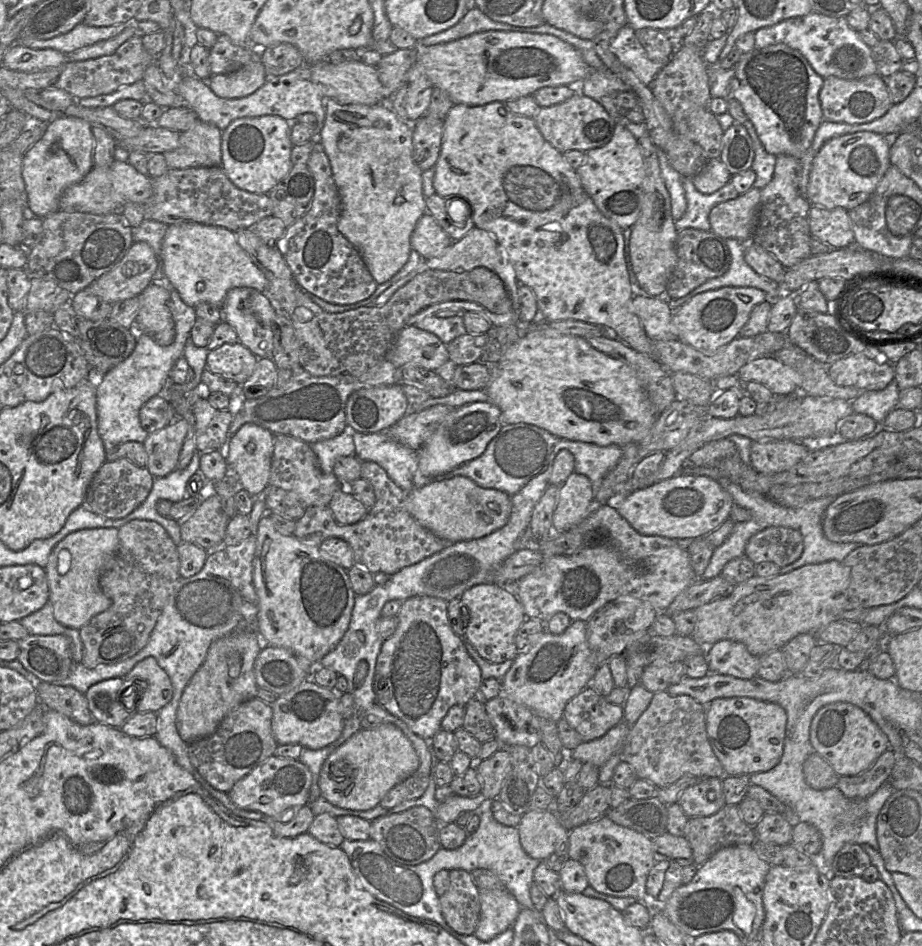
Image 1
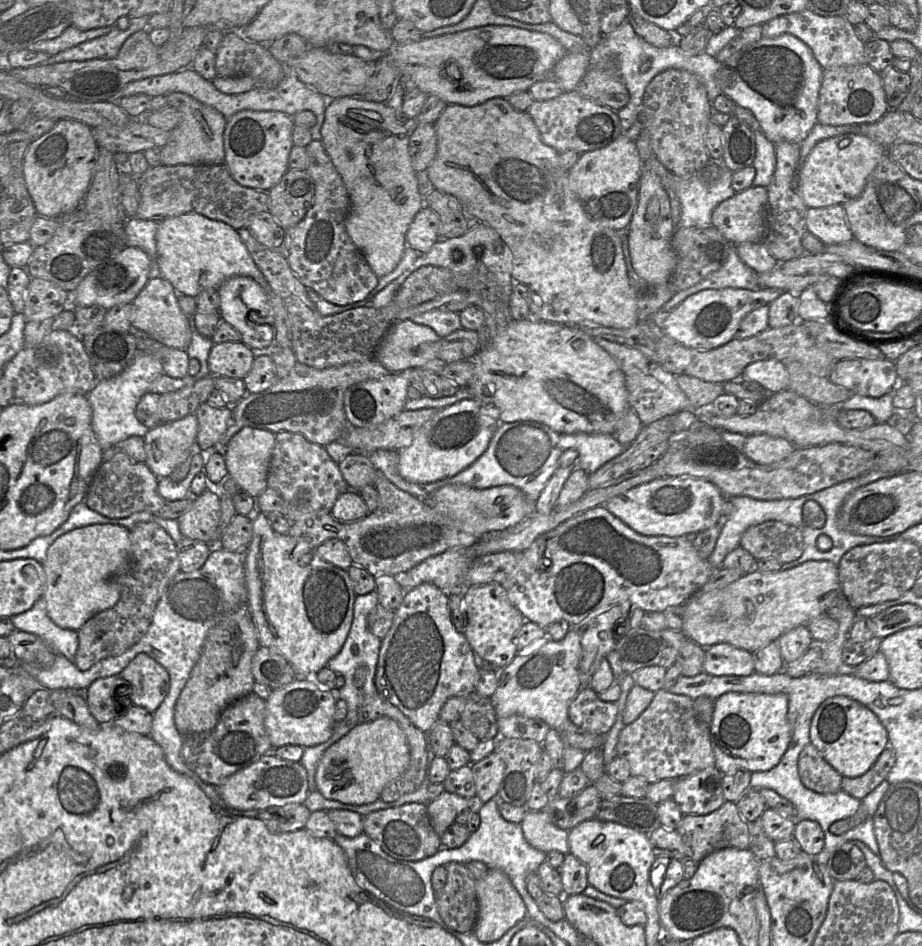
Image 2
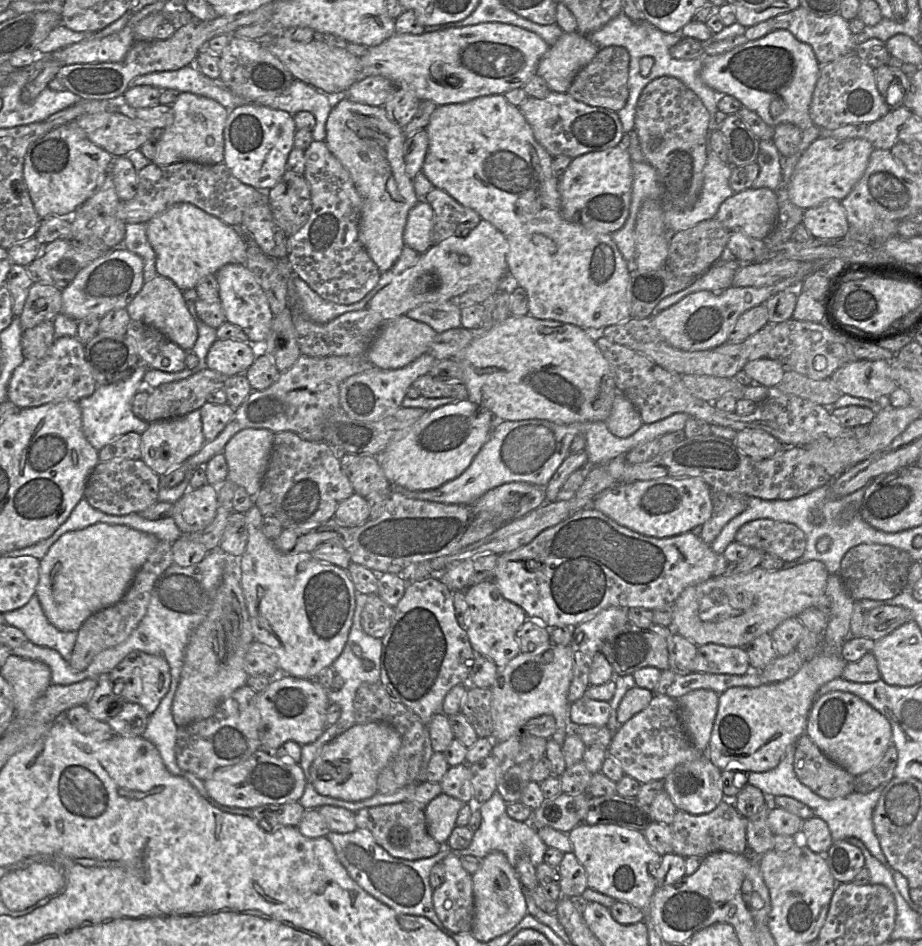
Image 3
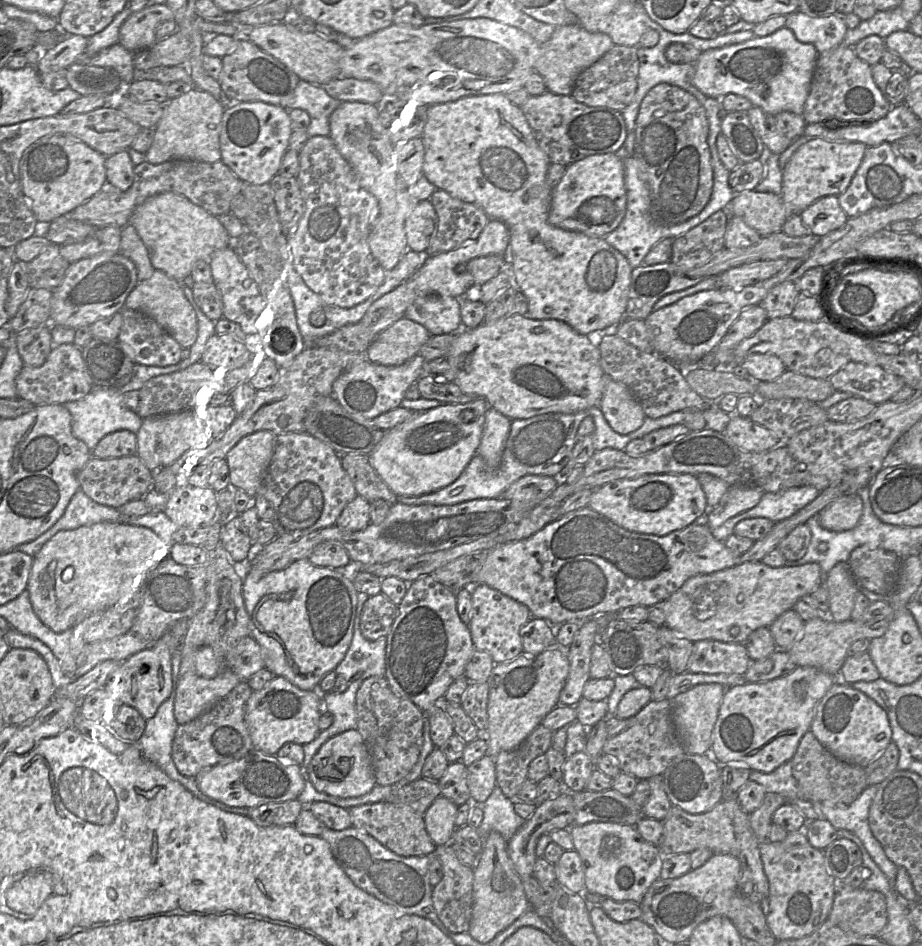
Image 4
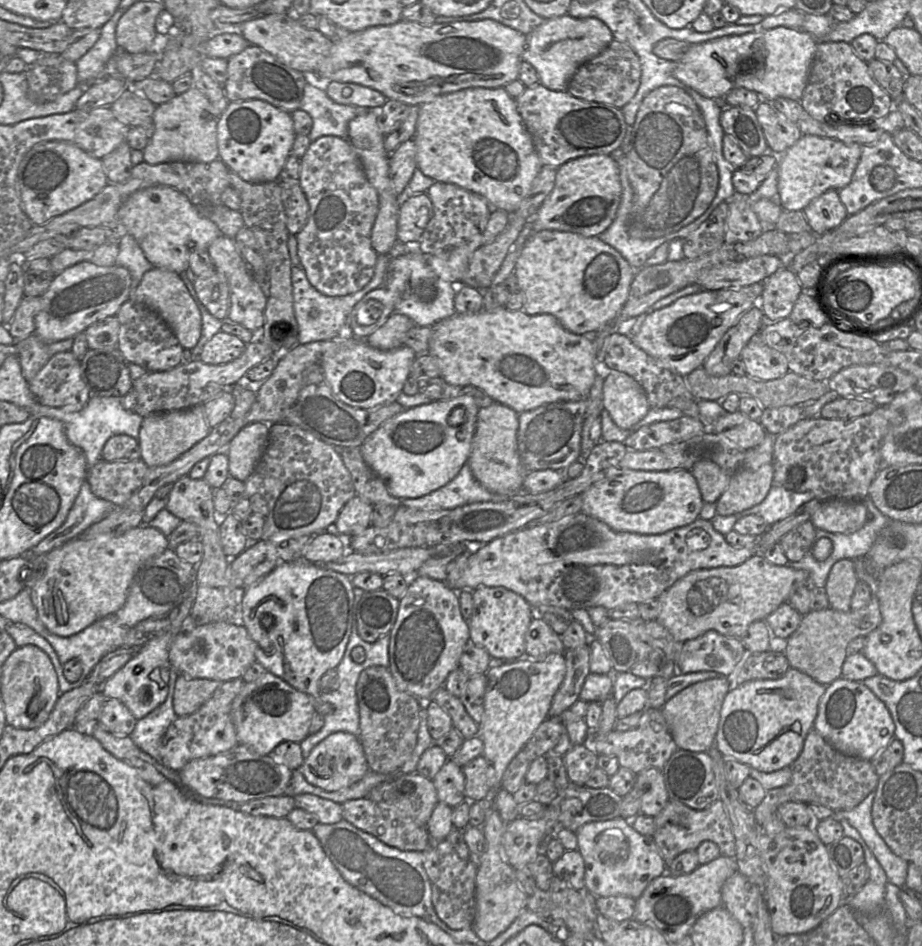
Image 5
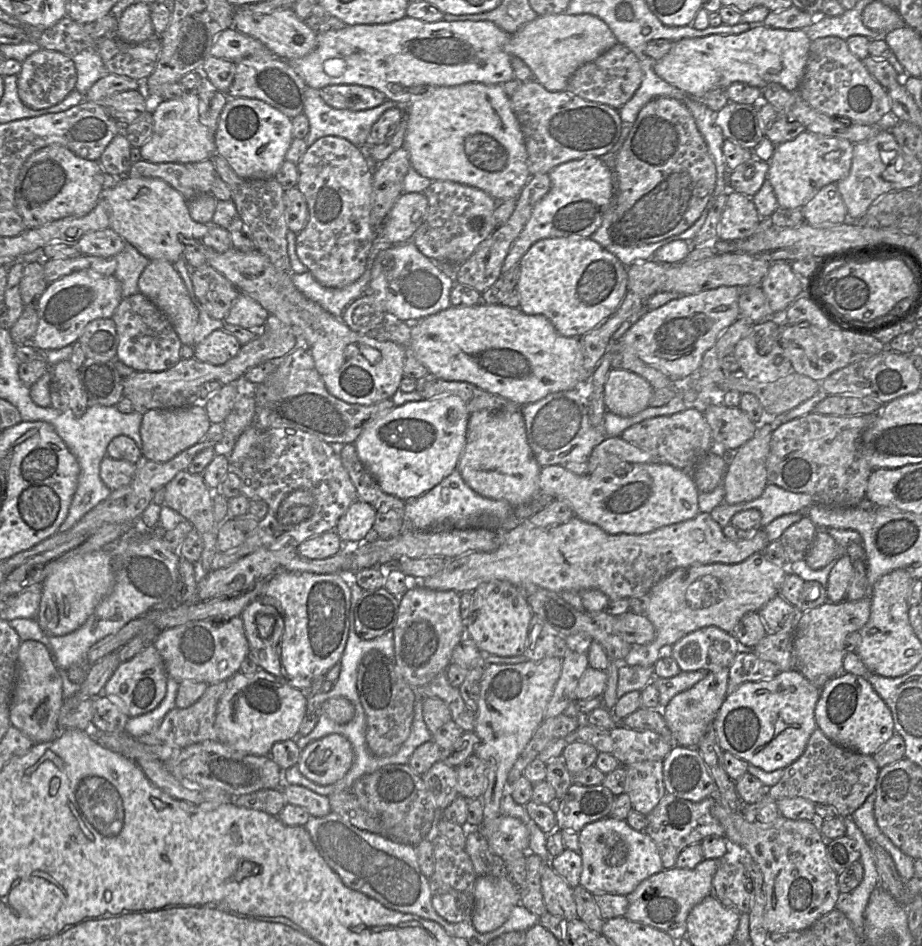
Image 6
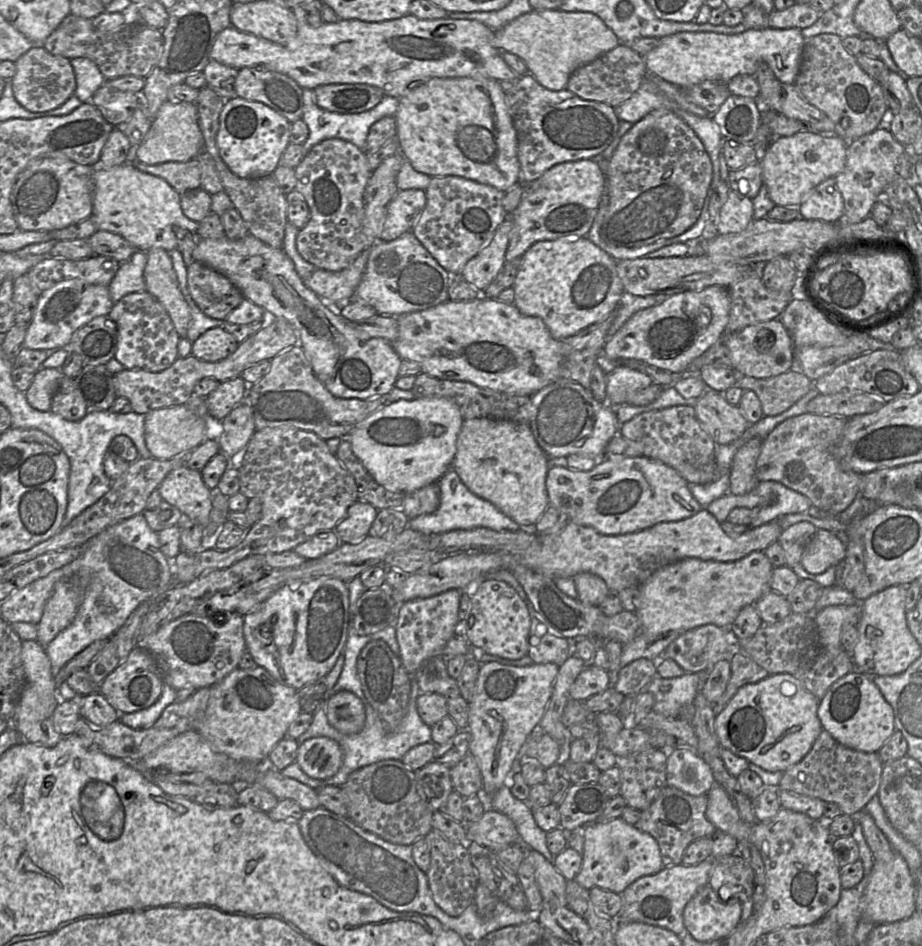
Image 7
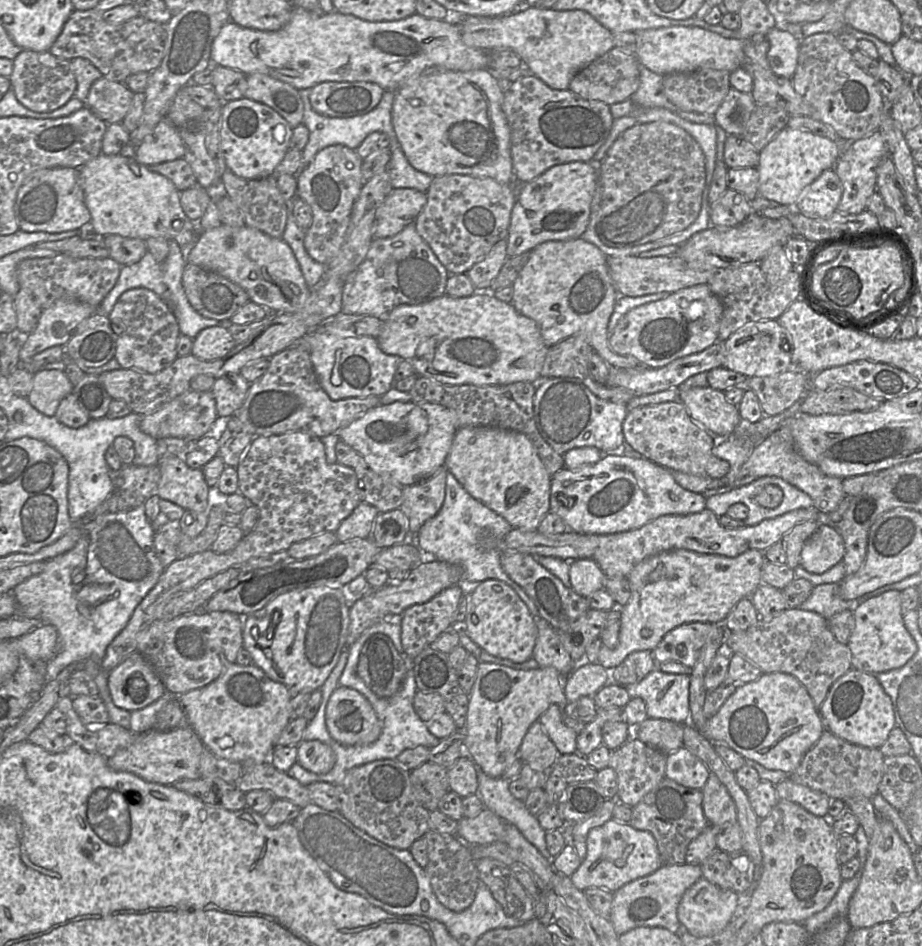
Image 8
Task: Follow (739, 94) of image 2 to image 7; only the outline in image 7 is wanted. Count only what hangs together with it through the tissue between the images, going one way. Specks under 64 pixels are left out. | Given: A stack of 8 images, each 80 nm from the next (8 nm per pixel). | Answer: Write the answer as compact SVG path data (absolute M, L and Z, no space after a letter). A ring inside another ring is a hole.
M765 28L749 29L743 33L726 35L715 32L679 32L659 39L655 48L644 57L648 73L657 75L662 79L687 88L706 80L718 80L728 83L733 77L741 74L753 76L761 62L769 65L779 81L794 84L799 73L805 38L799 28Z

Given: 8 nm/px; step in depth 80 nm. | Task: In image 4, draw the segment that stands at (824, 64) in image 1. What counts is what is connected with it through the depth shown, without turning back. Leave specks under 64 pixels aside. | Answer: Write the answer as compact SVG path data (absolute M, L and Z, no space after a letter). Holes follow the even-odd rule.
M798 10L785 16L785 27L789 28L800 42L813 44L818 53L841 45L848 29L836 13L812 17Z

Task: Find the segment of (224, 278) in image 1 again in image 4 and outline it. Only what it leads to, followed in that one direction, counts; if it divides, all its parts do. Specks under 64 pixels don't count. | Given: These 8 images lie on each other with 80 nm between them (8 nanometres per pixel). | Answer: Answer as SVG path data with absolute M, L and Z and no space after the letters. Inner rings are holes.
M173 192L161 193L146 199L129 220L145 244L155 270L183 283L191 275L198 260L210 264L214 251L232 246L231 238L219 219L195 205L185 196Z

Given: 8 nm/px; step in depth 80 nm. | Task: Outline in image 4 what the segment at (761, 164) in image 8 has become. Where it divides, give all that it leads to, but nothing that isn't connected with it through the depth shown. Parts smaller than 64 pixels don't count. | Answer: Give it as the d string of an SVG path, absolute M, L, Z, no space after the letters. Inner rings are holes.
M811 138L794 152L782 170L781 199L791 213L800 213L818 199L839 196L849 187L867 146L859 142L827 141Z

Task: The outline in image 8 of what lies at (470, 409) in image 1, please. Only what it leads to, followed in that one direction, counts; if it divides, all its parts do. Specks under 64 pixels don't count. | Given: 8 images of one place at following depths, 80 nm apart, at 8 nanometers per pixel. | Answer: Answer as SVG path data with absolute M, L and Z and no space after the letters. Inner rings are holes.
M397 401L368 410L337 434L363 456L373 471L404 487L445 467L457 430L455 415L440 404Z

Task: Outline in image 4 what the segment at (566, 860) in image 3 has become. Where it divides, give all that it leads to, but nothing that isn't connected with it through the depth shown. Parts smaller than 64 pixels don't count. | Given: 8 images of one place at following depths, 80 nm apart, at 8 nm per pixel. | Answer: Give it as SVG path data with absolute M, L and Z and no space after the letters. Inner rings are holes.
M564 850L554 867L559 885L574 893L585 892L583 863L576 850Z

